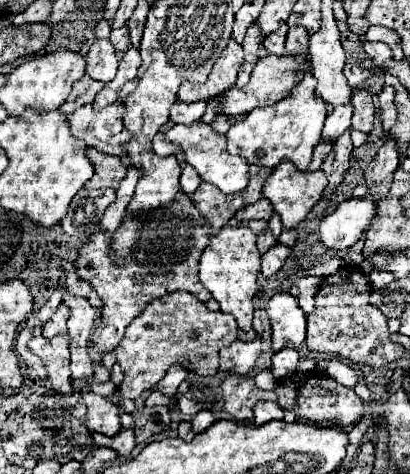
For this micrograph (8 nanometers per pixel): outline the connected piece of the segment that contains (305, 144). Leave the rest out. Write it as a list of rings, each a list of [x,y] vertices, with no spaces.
[[[311,58],[305,62],[305,74],[291,90],[291,94],[275,104],[253,108],[253,112],[245,114],[241,122],[235,122],[227,132],[227,150],[231,154],[243,156],[249,164],[261,166],[277,166],[281,160],[291,160],[299,170],[307,170],[311,164],[313,148],[321,138],[323,122],[325,122],[325,102],[317,98],[317,80],[313,78]]]

